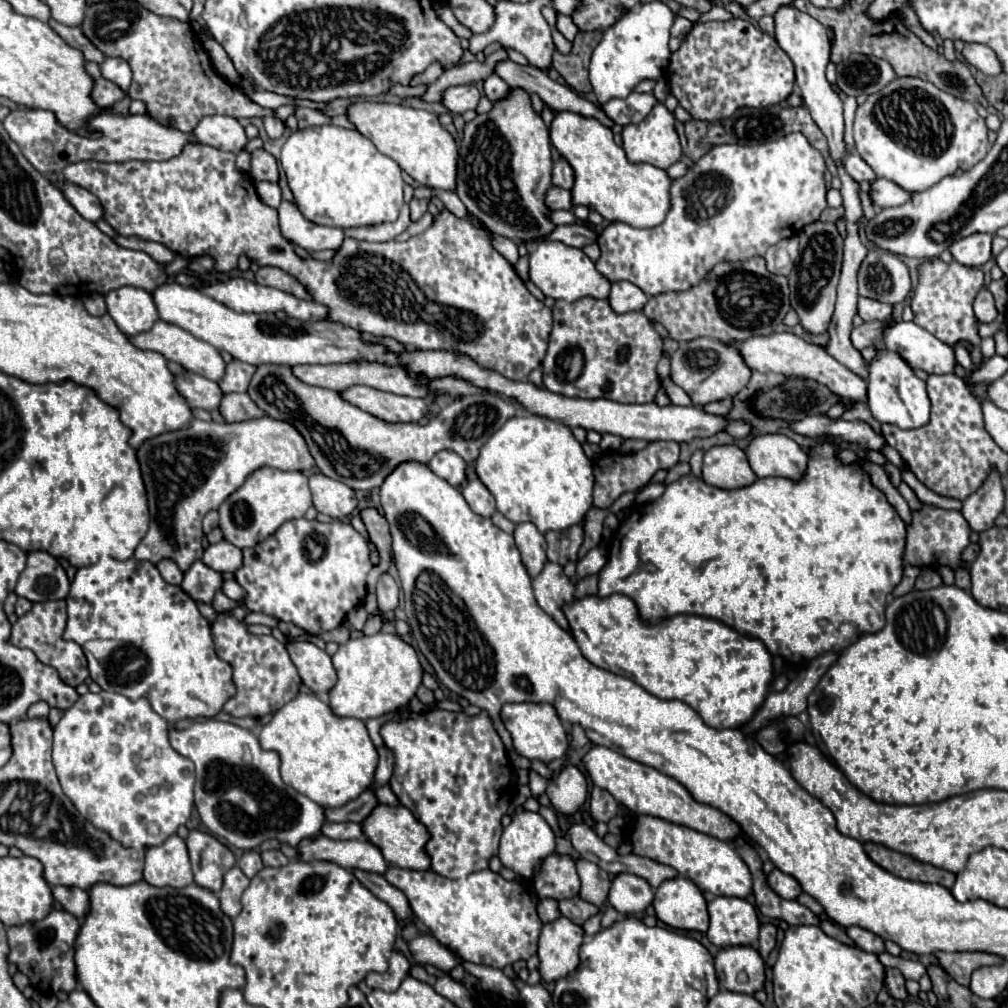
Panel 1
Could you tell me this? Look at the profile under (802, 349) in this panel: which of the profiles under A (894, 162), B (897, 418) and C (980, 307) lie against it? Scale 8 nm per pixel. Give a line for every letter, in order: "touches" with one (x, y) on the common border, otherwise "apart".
A: apart
B: touches (866, 390)
C: apart

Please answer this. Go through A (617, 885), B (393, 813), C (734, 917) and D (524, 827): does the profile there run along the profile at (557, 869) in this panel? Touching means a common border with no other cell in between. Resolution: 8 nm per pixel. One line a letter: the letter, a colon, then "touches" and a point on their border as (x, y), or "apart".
A: apart
B: touches (409, 868)
C: apart
D: touches (539, 867)

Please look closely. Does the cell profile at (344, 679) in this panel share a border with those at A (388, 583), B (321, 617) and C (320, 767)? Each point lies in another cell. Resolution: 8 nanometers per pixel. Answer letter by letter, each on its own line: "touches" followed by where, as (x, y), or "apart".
A: apart
B: apart
C: touches (342, 716)

